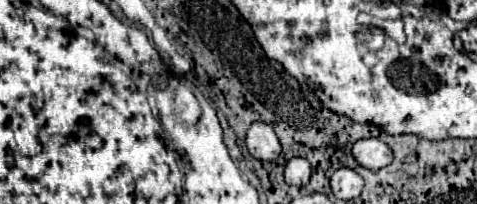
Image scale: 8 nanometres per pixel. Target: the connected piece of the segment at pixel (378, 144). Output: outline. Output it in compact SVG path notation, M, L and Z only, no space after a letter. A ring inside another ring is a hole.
M360 139L352 147L352 157L366 169L382 169L392 161L392 151L380 139Z

